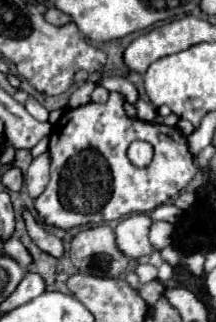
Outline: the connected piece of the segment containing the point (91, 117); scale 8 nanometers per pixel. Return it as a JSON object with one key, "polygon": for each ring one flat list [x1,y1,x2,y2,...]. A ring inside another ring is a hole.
{"polygon":[[111,92,105,104,89,102,75,110,63,112,63,116,59,118,57,124,53,124,53,130,49,134,49,156,51,156,51,180,43,190,43,194,35,198,35,208,45,224,63,230,85,226,85,224,111,222,135,212,151,212,159,204,177,198,181,190,191,182,197,170,193,166,193,156,187,150,185,136,171,126,129,118,123,110,123,96,119,92],[133,140,147,140,153,144,155,156,147,168,137,168,129,162,127,148]]}

